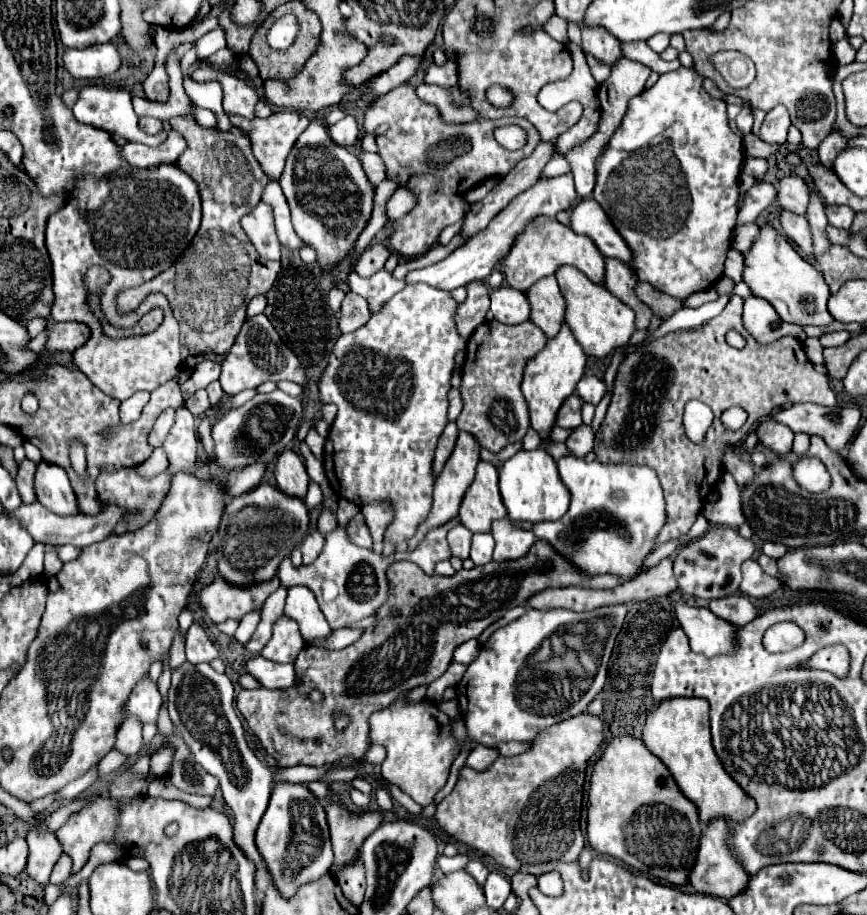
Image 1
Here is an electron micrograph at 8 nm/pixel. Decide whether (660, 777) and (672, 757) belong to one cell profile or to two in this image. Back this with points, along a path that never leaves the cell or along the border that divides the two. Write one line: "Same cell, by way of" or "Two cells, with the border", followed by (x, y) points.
Two cells, with the border (643, 739), (646, 748), (668, 767), (670, 774), (678, 783), (684, 796), (692, 800), (697, 806), (701, 825), (704, 826)

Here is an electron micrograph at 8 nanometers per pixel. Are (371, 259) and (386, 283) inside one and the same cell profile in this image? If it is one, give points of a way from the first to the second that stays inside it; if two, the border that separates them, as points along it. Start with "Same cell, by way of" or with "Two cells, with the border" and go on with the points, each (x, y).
Two cells, with the border (354, 271), (356, 271), (356, 274), (358, 274), (358, 276), (361, 276), (362, 278), (371, 278), (376, 272), (379, 272), (383, 267), (385, 267)

